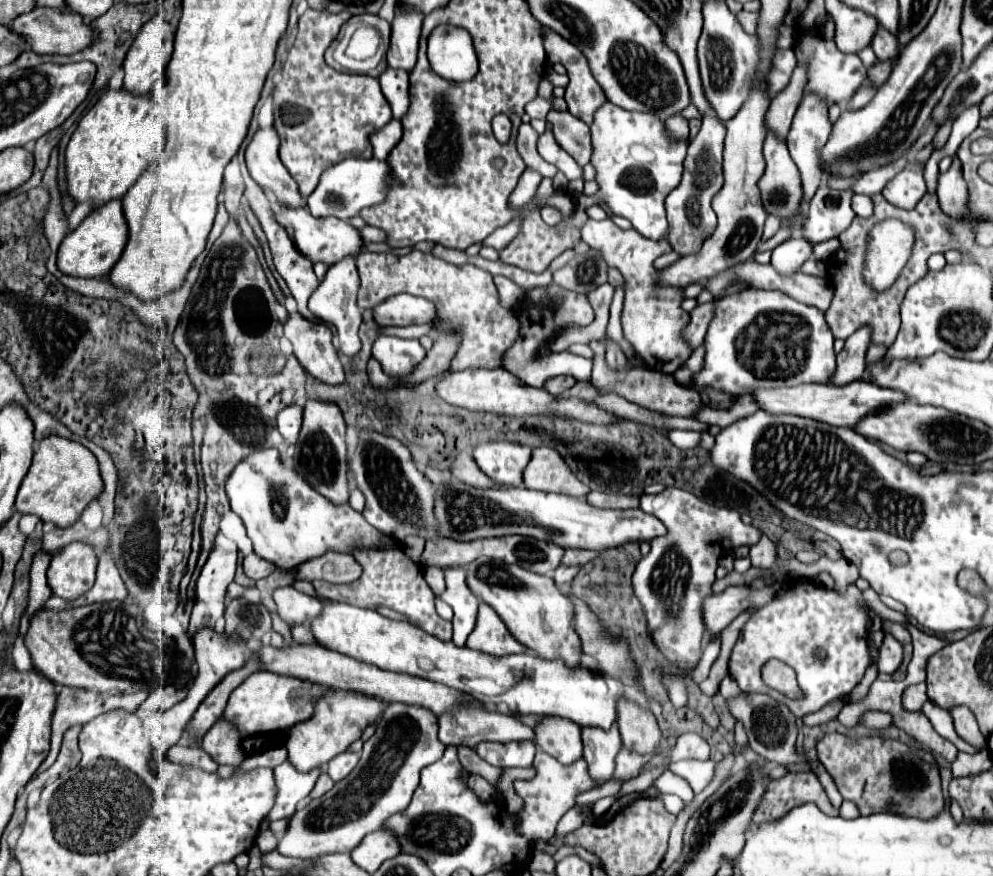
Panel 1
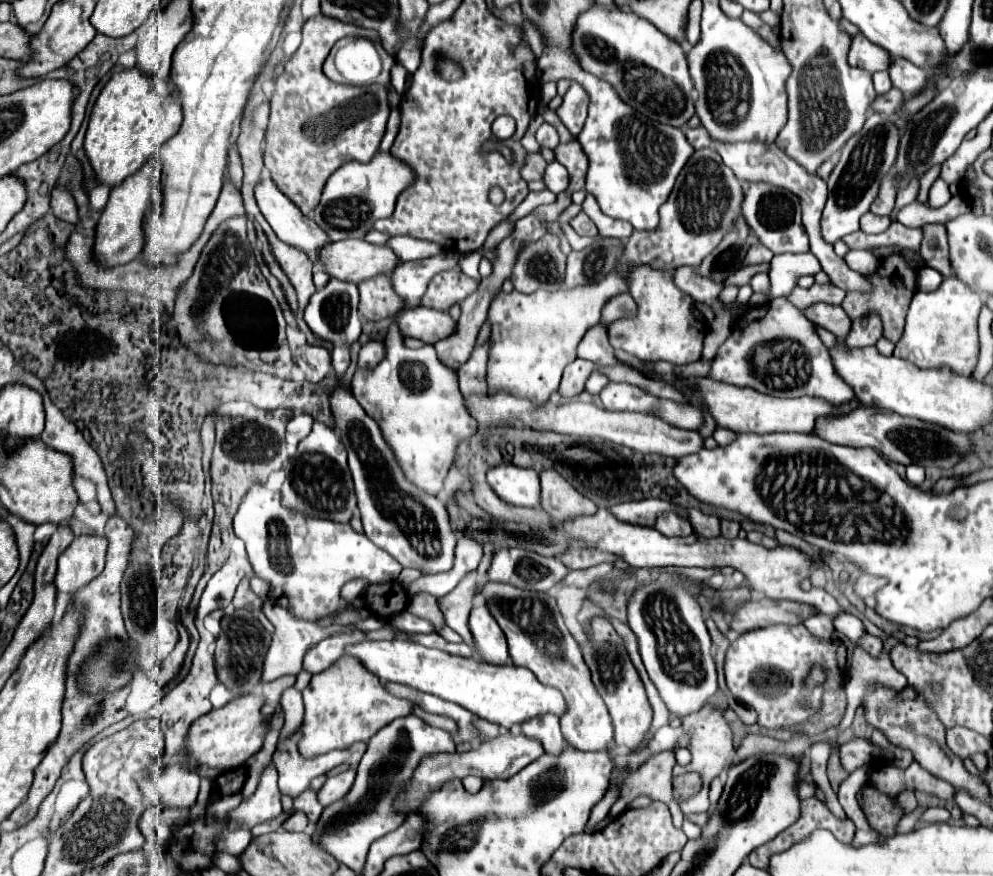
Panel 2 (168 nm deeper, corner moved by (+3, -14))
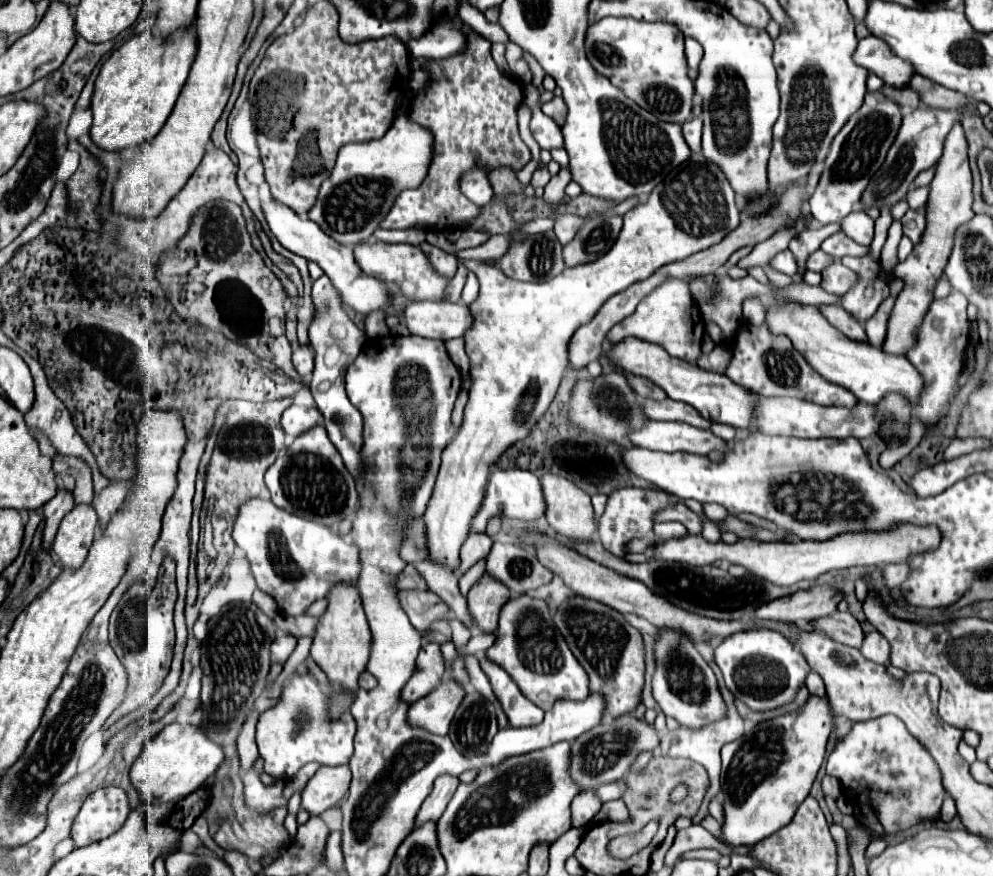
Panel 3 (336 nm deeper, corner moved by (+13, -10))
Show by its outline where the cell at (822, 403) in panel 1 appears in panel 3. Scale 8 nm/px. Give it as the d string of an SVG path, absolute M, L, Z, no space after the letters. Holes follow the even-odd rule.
M637 338L623 340L621 344L615 344L611 348L613 358L617 358L617 364L621 364L621 368L629 368L629 372L653 380L659 388L665 390L669 398L693 406L705 420L729 424L733 428L749 428L753 424L757 412L757 398L743 386L733 384L725 374L701 370L695 364L669 356L663 348L657 348L657 344L649 344Z

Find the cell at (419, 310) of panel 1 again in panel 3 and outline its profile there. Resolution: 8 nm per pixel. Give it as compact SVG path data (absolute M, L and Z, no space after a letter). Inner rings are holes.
M411 302L403 312L409 334L437 340L463 336L469 328L469 306L451 302Z

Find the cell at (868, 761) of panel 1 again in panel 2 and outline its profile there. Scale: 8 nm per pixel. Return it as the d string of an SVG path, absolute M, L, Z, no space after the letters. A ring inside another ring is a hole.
M865 784L863 800L865 800L863 812L865 812L871 828L881 832L883 836L893 836L895 834L895 826L903 816L903 812L895 806L895 800L889 798L887 794L879 792L871 784Z

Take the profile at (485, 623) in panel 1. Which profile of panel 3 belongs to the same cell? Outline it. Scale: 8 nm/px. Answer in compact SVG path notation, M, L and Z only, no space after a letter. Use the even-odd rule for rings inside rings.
M483 574L467 594L473 628L481 634L495 634L497 612L505 600L509 600L509 590L503 584L497 584L497 580L489 580L489 576Z

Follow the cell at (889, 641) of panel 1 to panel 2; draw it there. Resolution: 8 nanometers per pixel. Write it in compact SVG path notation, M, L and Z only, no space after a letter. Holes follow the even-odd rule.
M867 632L857 640L857 644L859 644L859 648L863 648L865 652L869 652L871 656L879 656L879 652L881 652L881 648L883 648L883 640L877 638L877 636L871 636L871 634L867 634Z

